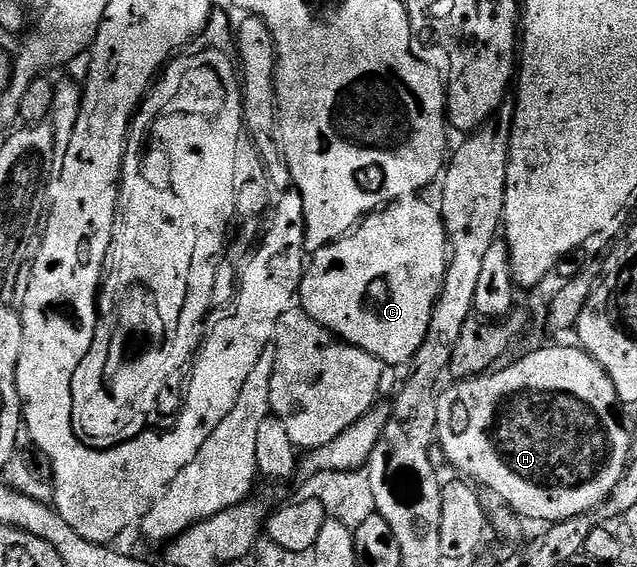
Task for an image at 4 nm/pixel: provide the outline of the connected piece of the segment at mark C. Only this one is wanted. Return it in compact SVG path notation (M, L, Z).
M412 196L402 198L400 202L393 202L391 205L383 207L382 210L377 210L375 213L368 215L346 237L331 242L328 246L315 252L310 259L309 265L303 271L303 279L299 285L297 295L298 305L314 322L331 331L336 338L348 342L351 346L361 348L373 356L377 356L379 362L391 368L399 368L402 362L403 365L410 363L411 359L415 357L417 348L421 348L421 344L425 340L425 332L429 328L429 320L433 316L435 305L439 302L439 295L443 292L443 284L447 280L449 269L449 239L447 229L443 223L443 215L436 207L434 210L429 203L422 202L421 199L422 197Z

